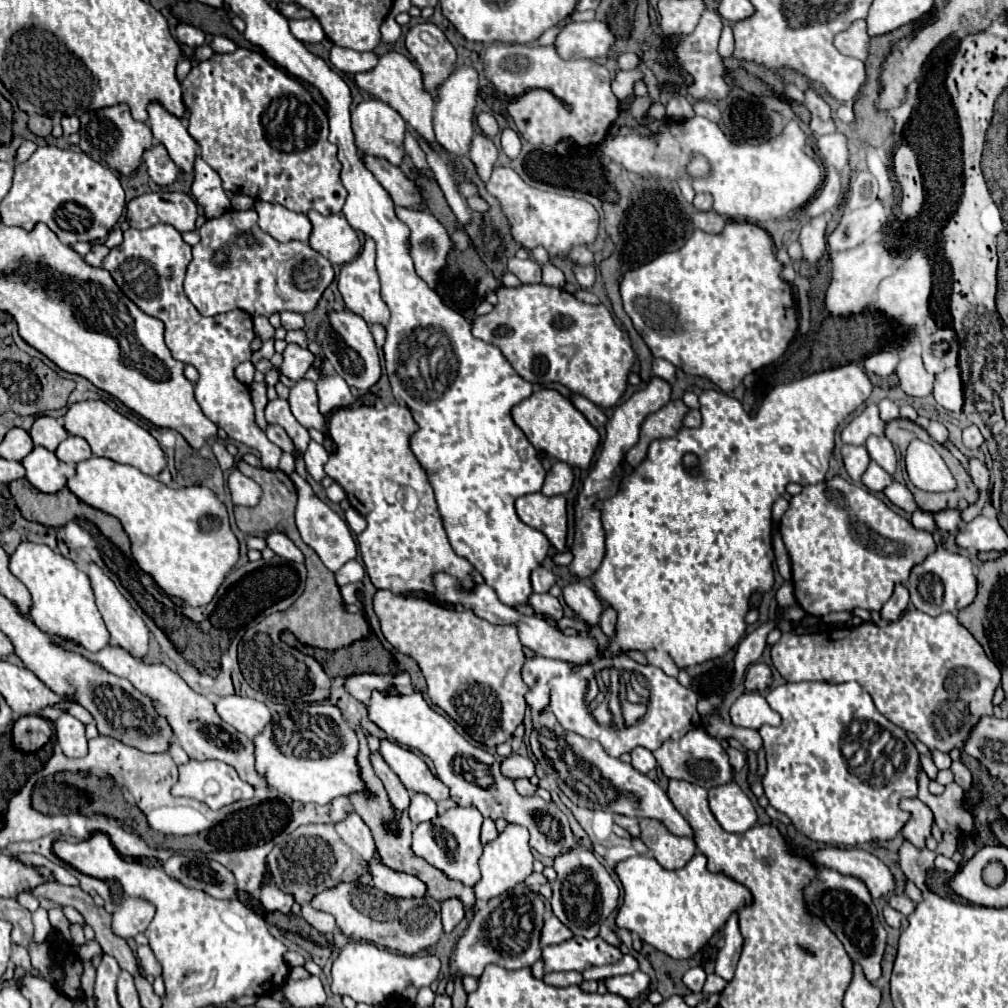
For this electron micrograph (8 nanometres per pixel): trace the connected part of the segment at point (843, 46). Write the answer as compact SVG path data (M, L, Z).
M854 21L854 25L834 37L834 45L842 55L856 57L860 61L868 59L868 45L870 45L870 35L866 21Z

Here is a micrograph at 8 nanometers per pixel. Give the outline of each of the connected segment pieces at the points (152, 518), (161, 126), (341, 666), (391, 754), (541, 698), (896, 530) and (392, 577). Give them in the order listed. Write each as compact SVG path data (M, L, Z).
M92 457L78 463L76 475L68 481L68 489L84 503L120 519L124 531L130 535L132 555L140 569L150 573L168 595L180 597L192 607L208 605L214 599L218 587L224 583L226 575L240 557L240 543L230 529L226 505L208 487L196 485L186 489L172 489L162 481L144 475L136 467L120 465L104 457Z
M158 101L148 105L148 125L154 133L154 139L166 145L172 161L182 165L186 173L194 171L194 157L198 153L198 143L190 137L188 127L182 119L166 111Z
M290 631L282 633L282 641L286 641L290 647L302 649L306 655L318 657L330 677L348 677L358 673L392 673L394 669L394 659L390 651L382 647L376 635L336 651L322 651L308 645L300 645L300 641Z
M380 739L380 755L390 765L390 769L400 777L406 789L416 793L426 793L434 801L442 801L450 797L448 787L432 775L422 757L412 753L410 749L400 747L388 739Z
M538 655L526 657L526 663L522 667L522 679L528 685L526 703L532 707L532 711L542 711L548 707L550 677L570 673L570 665L574 665L574 663L546 659L546 657L538 657Z
M834 477L832 481L822 481L818 485L808 485L800 495L792 497L790 507L782 517L780 531L792 559L792 583L796 601L806 613L818 617L832 611L852 611L856 607L880 611L882 605L890 599L894 585L898 581L906 585L910 569L936 549L936 543L928 531L914 529L910 521L894 513L866 487L848 483L842 477Z
M378 400L371 406L346 407L334 411L328 421L328 431L338 449L324 467L326 475L344 487L350 505L368 521L368 527L358 535L358 545L366 573L378 589L388 589L396 595L408 591L434 593L434 585L430 581L434 573L450 573L452 577L458 577L462 585L470 587L474 585L470 577L474 567L464 557L458 557L450 547L450 541L442 527L442 517L438 517L434 489L430 489L426 473L422 473L422 467L418 465L418 461L414 461L414 453L410 453L410 445L406 445L406 441L410 441L410 429L414 429L410 411L396 403L384 405Z

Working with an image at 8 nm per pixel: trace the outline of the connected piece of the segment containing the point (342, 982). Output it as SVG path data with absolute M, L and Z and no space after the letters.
M350 941L332 965L332 991L350 995L358 1003L382 1003L390 995L400 995L408 983L428 987L440 973L440 959L436 955L398 955L388 949L378 949L372 943Z

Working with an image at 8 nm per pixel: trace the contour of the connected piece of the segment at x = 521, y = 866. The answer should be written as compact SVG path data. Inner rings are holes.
M508 825L508 829L504 829L494 841L490 841L484 847L484 853L478 859L482 877L474 885L476 901L478 903L488 903L492 897L498 897L504 891L512 889L516 883L524 881L532 873L532 861L534 859L532 859L532 851L530 851L530 845L528 845L528 831L526 829L518 829L514 825Z

